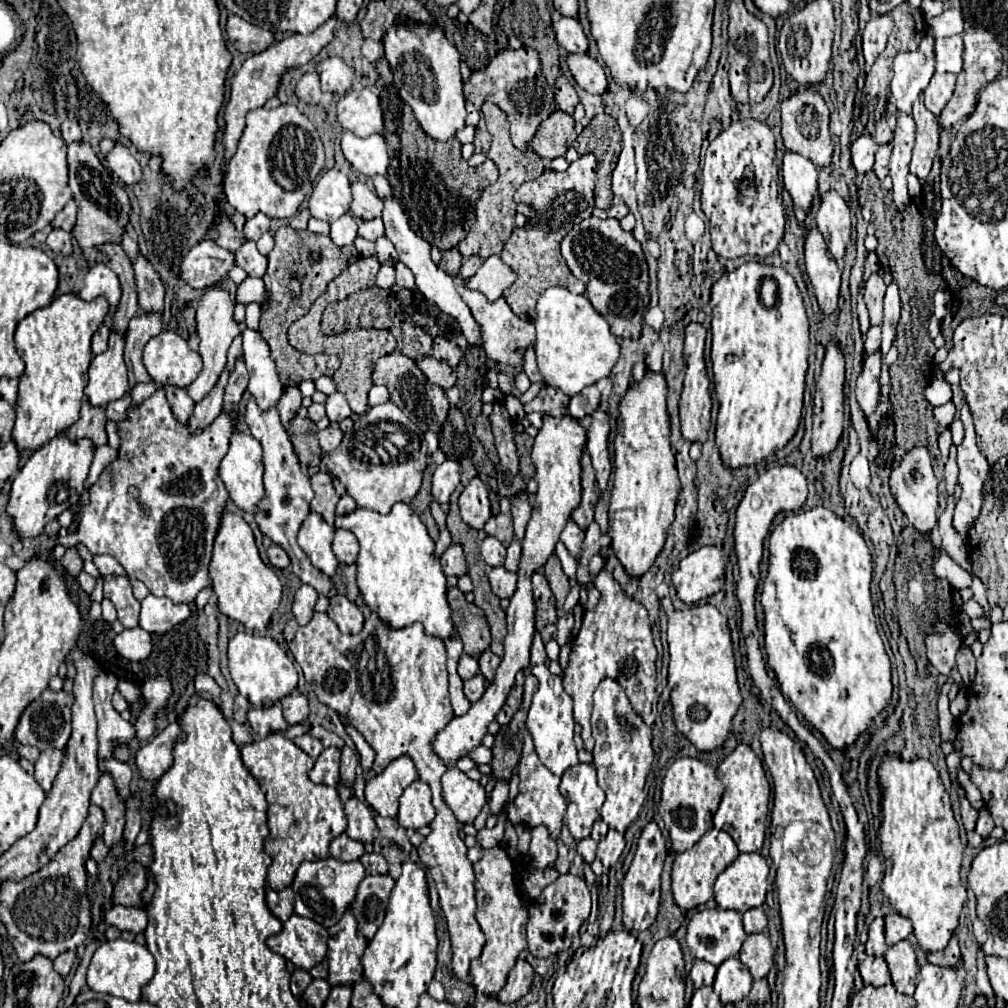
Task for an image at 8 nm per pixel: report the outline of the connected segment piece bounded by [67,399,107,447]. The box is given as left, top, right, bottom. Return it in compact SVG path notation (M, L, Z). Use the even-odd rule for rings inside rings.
M83 399L81 417L79 417L77 423L73 423L73 425L67 429L67 437L69 437L69 439L89 437L89 439L95 443L95 447L99 447L99 445L105 445L105 443L107 443L105 425L107 425L105 407L95 407L95 405L91 405L87 399Z

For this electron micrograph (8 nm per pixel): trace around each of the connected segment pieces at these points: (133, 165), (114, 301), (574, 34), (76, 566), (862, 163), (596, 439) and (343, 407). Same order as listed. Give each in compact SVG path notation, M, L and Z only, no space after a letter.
M115 145L109 153L107 153L107 165L111 167L113 175L117 179L121 179L125 185L135 185L141 179L141 167L139 161L135 159L135 155L131 155L131 151L123 145Z
M95 263L85 273L85 287L79 297L83 301L93 301L97 297L105 297L109 301L109 317L115 315L115 307L119 307L119 277L105 265Z
M559 15L553 21L553 31L557 37L557 43L567 51L567 53L587 53L589 41L579 25L577 19Z
M69 547L69 549L65 551L61 563L63 563L63 567L67 569L67 573L71 573L73 577L77 577L79 571L83 571L83 559L81 559L77 547Z
M861 135L851 145L851 163L859 177L869 173L873 169L873 155L877 151L877 143L869 135Z
M599 407L593 411L591 417L593 417L593 423L587 429L587 445L585 447L593 459L599 489L605 489L609 473L611 473L611 459L609 459L609 447L607 447L607 439L609 439L609 431L611 431L611 425L609 425L611 415L607 409Z
M339 391L327 397L325 409L327 409L329 421L343 421L343 419L347 419L351 415L351 407L347 403L347 397L343 393L339 393Z

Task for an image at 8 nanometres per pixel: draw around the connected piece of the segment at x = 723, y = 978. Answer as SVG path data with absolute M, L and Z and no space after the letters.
M729 957L717 967L713 989L721 997L721 1003L737 1003L751 991L753 977L743 967L743 963L737 957Z

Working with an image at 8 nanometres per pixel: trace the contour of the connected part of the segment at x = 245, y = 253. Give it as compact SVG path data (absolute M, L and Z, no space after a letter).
M247 241L237 253L235 253L235 263L239 267L243 267L247 271L247 275L251 277L263 277L267 271L267 257L263 257L257 247L255 241Z

